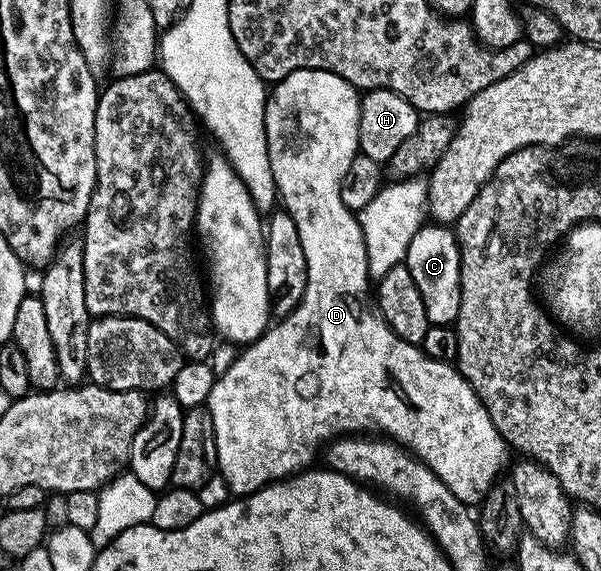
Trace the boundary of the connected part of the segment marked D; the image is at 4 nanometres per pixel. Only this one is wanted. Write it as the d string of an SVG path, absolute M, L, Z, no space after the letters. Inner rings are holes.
M297 69L292 71L292 75L277 82L269 90L266 98L268 163L272 163L272 175L276 179L281 208L290 213L292 219L296 219L296 231L300 231L300 247L304 247L304 263L306 264L306 286L300 303L289 315L275 320L265 333L251 341L239 352L242 354L223 373L221 370L217 374L212 391L205 403L205 407L212 415L212 425L215 427L216 455L218 456L216 469L235 498L247 497L249 493L260 491L265 485L276 481L285 481L295 473L311 468L315 464L314 452L317 451L318 444L320 444L320 449L323 443L329 443L335 437L369 433L385 435L389 440L396 441L410 450L428 467L432 467L432 471L436 471L440 483L444 483L444 487L448 487L448 491L452 491L452 495L456 495L456 499L460 499L465 505L474 507L486 498L488 491L503 476L508 465L508 460L506 461L508 446L506 440L496 431L496 427L492 423L488 411L480 403L476 391L472 391L472 387L463 379L457 368L451 362L432 359L421 347L397 337L388 327L386 320L376 312L376 305L372 300L372 278L367 269L362 228L358 223L355 210L344 207L344 199L340 199L340 179L344 179L344 174L348 171L352 159L360 152L358 124L360 123L361 106L359 90L348 84L340 75L323 69Z

